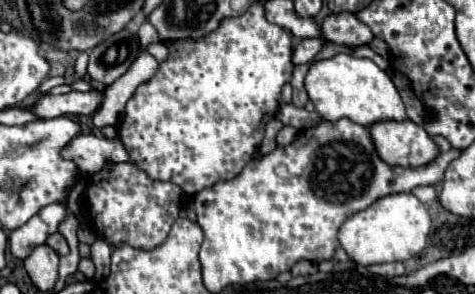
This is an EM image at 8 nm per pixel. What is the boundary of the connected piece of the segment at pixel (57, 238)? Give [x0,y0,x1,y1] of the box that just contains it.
[46,234,68,256]

